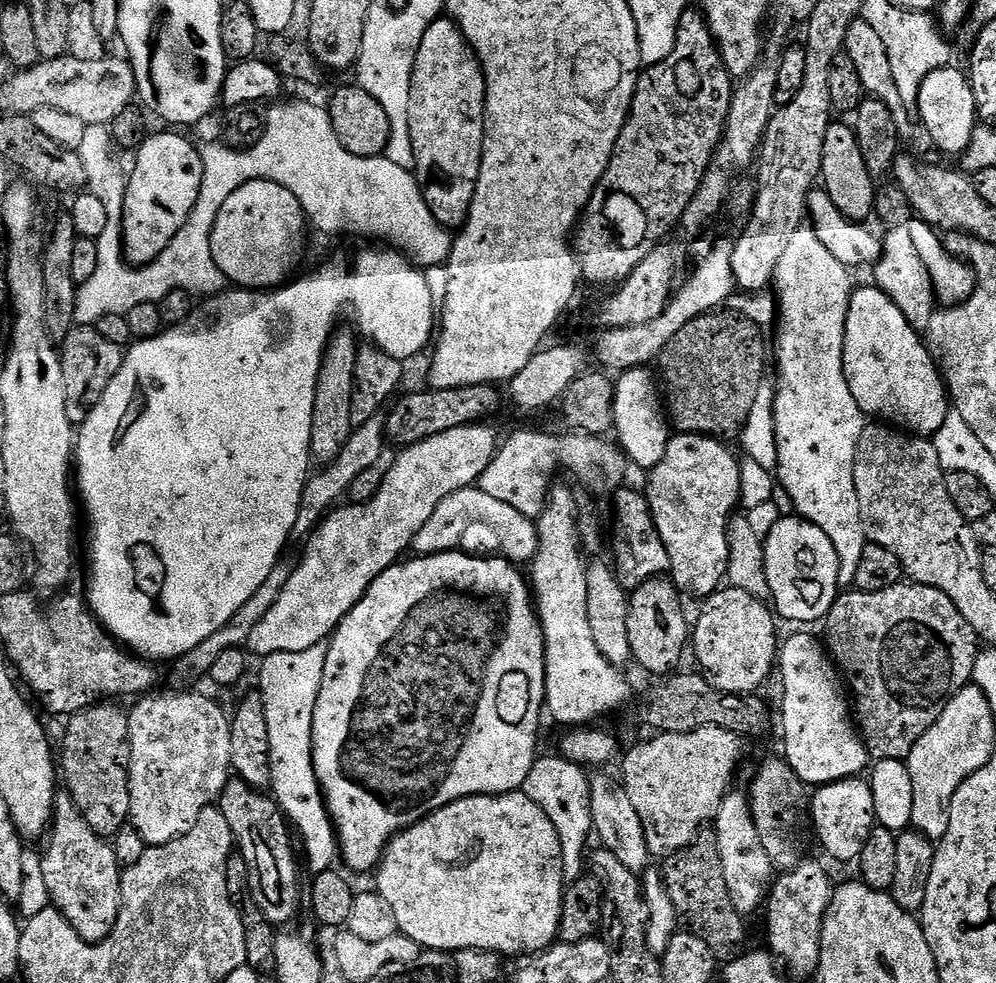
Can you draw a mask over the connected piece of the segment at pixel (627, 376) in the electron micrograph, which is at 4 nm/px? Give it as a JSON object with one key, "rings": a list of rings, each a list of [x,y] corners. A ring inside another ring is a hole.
{"rings":[[[642,367],[619,373],[615,381],[616,397],[612,403],[614,432],[615,435],[620,435],[619,447],[635,467],[637,464],[644,468],[643,470],[652,469],[660,461],[670,439],[670,428],[662,411],[661,397],[658,395],[658,384],[654,376],[652,381],[648,371],[647,367]]]}

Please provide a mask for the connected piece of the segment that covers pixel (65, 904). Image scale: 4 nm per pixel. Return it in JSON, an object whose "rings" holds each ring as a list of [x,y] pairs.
{"rings":[[[67,794],[56,797],[47,840],[48,849],[42,852],[41,866],[51,903],[68,919],[70,926],[78,930],[82,939],[91,944],[102,942],[114,930],[120,913],[122,869],[113,845],[90,830],[90,822],[86,822]]]}

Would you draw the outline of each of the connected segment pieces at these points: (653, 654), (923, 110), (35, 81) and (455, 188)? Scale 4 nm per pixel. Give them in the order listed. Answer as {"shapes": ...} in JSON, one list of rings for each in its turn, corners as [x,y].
{"shapes":[[[[668,578],[647,580],[631,593],[628,601],[626,627],[630,634],[632,660],[640,663],[646,671],[653,672],[656,678],[667,677],[684,652],[686,656],[690,644],[690,616],[688,620],[683,603],[680,591]]],[[[956,66],[934,70],[922,82],[918,90],[918,102],[914,105],[915,111],[920,111],[920,120],[928,131],[928,136],[950,155],[959,157],[970,146],[972,135],[978,127],[974,90],[970,86],[967,75],[960,72]]],[[[71,54],[53,60],[41,60],[32,68],[25,68],[15,73],[12,80],[12,93],[8,100],[12,103],[11,111],[16,114],[31,114],[34,110],[49,108],[63,110],[82,118],[86,126],[92,124],[111,125],[112,119],[122,110],[133,107],[137,99],[134,70],[127,59],[120,60],[112,54],[103,60],[83,60]]],[[[451,18],[435,20],[422,34],[422,46],[414,58],[414,70],[410,82],[410,142],[414,146],[411,163],[416,163],[414,175],[420,183],[426,206],[441,226],[449,230],[464,227],[468,211],[474,202],[476,179],[482,170],[484,149],[484,103],[486,82],[484,71],[475,50],[462,34],[462,30]]]]}

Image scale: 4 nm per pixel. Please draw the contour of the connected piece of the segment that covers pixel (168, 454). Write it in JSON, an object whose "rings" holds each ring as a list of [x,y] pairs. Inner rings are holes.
{"rings":[[[382,246],[382,247],[386,247],[386,248],[368,248],[368,249],[366,249],[366,250],[365,250],[365,252],[364,252],[364,253],[362,253],[362,254],[361,254],[361,256],[360,256],[360,257],[358,257],[358,258],[357,258],[357,260],[356,260],[356,265],[354,265],[354,266],[353,266],[353,268],[352,268],[352,272],[347,272],[347,270],[346,270],[346,269],[344,269],[344,268],[343,268],[343,266],[342,266],[342,265],[340,265],[340,264],[328,264],[328,265],[326,265],[326,266],[325,266],[325,268],[320,268],[320,269],[318,269],[318,270],[317,270],[317,272],[316,272],[316,273],[314,273],[314,274],[313,274],[313,276],[304,276],[304,277],[302,277],[302,278],[301,278],[301,280],[296,280],[296,279],[293,279],[293,280],[292,280],[292,281],[291,281],[291,282],[289,282],[289,283],[287,283],[287,284],[285,284],[285,285],[283,285],[283,286],[281,286],[281,287],[278,287],[278,288],[273,288],[273,289],[271,289],[271,290],[232,290],[232,291],[236,291],[236,292],[231,292],[231,290],[225,290],[225,291],[223,291],[223,292],[221,292],[221,293],[219,293],[219,294],[217,294],[217,295],[215,295],[215,296],[213,296],[213,297],[211,297],[211,298],[208,298],[208,299],[205,299],[205,300],[204,300],[204,301],[203,301],[203,303],[201,303],[201,304],[204,304],[204,305],[202,305],[202,306],[201,306],[201,308],[200,308],[200,305],[199,305],[199,307],[197,307],[197,308],[196,308],[196,309],[195,309],[195,311],[193,311],[193,313],[192,313],[192,315],[190,315],[190,316],[188,316],[188,317],[187,317],[187,318],[185,318],[185,319],[184,319],[184,320],[183,320],[183,322],[182,322],[182,323],[181,323],[181,324],[174,324],[174,325],[171,325],[171,326],[168,326],[168,327],[165,327],[165,329],[164,329],[164,331],[163,331],[163,332],[161,332],[161,333],[160,333],[160,335],[159,335],[159,336],[155,336],[155,337],[154,337],[154,338],[150,338],[150,339],[149,339],[149,340],[142,340],[142,341],[139,341],[139,342],[136,342],[136,343],[133,343],[133,344],[132,344],[132,345],[131,345],[131,347],[129,347],[129,348],[128,348],[128,349],[127,349],[127,351],[125,351],[125,354],[124,354],[124,361],[123,361],[123,362],[122,362],[122,366],[121,366],[121,367],[120,367],[120,369],[119,369],[119,370],[118,370],[118,374],[114,374],[114,382],[110,382],[110,386],[106,386],[106,394],[102,394],[102,398],[101,398],[101,399],[100,399],[100,401],[99,401],[99,402],[98,402],[98,406],[94,406],[94,410],[90,410],[90,414],[89,414],[89,415],[88,415],[88,417],[87,417],[87,418],[86,418],[86,422],[85,422],[85,423],[84,423],[84,424],[81,424],[81,425],[79,425],[79,428],[78,428],[78,435],[77,435],[77,436],[76,436],[76,437],[75,437],[75,440],[74,440],[74,464],[75,464],[75,467],[76,467],[76,464],[77,464],[77,466],[78,466],[78,467],[80,467],[80,492],[81,492],[81,494],[82,494],[82,495],[84,495],[84,504],[85,504],[85,506],[86,506],[86,507],[88,507],[88,528],[89,528],[89,530],[90,530],[90,531],[92,531],[92,569],[90,569],[90,570],[89,570],[89,572],[88,572],[88,592],[87,592],[87,591],[86,591],[86,603],[87,603],[87,605],[88,605],[88,607],[89,607],[89,608],[91,608],[91,610],[92,610],[92,614],[93,614],[93,616],[95,616],[95,617],[96,617],[96,619],[97,619],[97,620],[99,620],[99,621],[100,621],[100,627],[101,627],[101,628],[105,628],[105,629],[106,629],[106,630],[107,630],[107,631],[108,631],[108,632],[109,632],[109,634],[111,634],[111,635],[112,635],[112,636],[113,636],[113,638],[114,638],[114,639],[116,639],[116,640],[119,640],[119,641],[120,641],[120,643],[121,643],[121,644],[123,644],[123,645],[124,645],[124,647],[125,647],[125,648],[127,648],[127,649],[129,649],[129,650],[131,650],[131,651],[133,651],[133,652],[135,652],[135,653],[136,653],[136,655],[138,655],[138,656],[142,656],[142,657],[144,657],[144,659],[145,659],[145,660],[150,660],[150,661],[153,661],[153,662],[161,662],[161,661],[160,661],[160,660],[168,660],[168,662],[172,662],[172,661],[175,661],[175,660],[176,660],[176,659],[177,659],[177,657],[179,657],[179,656],[182,656],[182,655],[184,655],[184,654],[186,654],[186,653],[187,653],[187,652],[188,652],[188,651],[190,651],[190,650],[193,650],[193,649],[194,649],[194,647],[196,647],[196,646],[198,646],[198,644],[199,644],[199,643],[200,643],[200,642],[204,642],[204,641],[205,641],[205,640],[206,640],[206,638],[210,638],[210,634],[214,634],[214,633],[215,633],[215,632],[217,632],[217,631],[218,631],[218,630],[222,630],[222,626],[226,626],[226,622],[230,622],[230,618],[234,618],[234,614],[238,614],[238,610],[242,610],[242,606],[246,606],[246,601],[247,601],[247,600],[249,600],[249,599],[250,599],[250,598],[251,598],[251,596],[253,596],[253,595],[254,595],[254,593],[256,593],[256,592],[257,592],[257,591],[258,591],[258,586],[262,586],[262,582],[266,582],[266,578],[270,578],[270,570],[274,570],[274,566],[275,566],[275,565],[276,565],[276,563],[277,563],[277,562],[278,562],[278,561],[279,561],[279,560],[281,560],[281,558],[282,558],[282,557],[283,557],[283,556],[284,556],[284,555],[285,555],[285,552],[284,552],[284,547],[286,547],[286,546],[287,546],[287,544],[290,544],[290,537],[291,537],[291,535],[292,535],[292,531],[293,531],[293,530],[294,530],[294,522],[295,522],[295,521],[296,521],[296,519],[297,519],[297,518],[298,518],[298,510],[299,510],[299,509],[300,509],[300,499],[301,499],[301,498],[302,498],[302,494],[303,494],[303,493],[304,493],[304,485],[305,485],[305,484],[307,484],[307,483],[308,483],[308,481],[309,481],[309,479],[310,479],[310,471],[309,471],[309,472],[308,472],[308,464],[309,464],[309,465],[310,465],[310,426],[311,426],[311,425],[312,425],[312,415],[313,415],[313,414],[314,414],[314,394],[315,394],[315,393],[316,393],[316,383],[317,383],[317,382],[318,382],[318,370],[319,370],[319,369],[320,369],[320,363],[321,363],[321,362],[322,362],[322,358],[323,358],[323,357],[324,357],[324,351],[325,351],[325,350],[326,350],[326,346],[327,346],[327,345],[328,345],[328,339],[330,339],[330,337],[331,337],[331,336],[332,336],[332,333],[333,333],[333,331],[334,331],[334,329],[335,329],[335,328],[336,328],[336,327],[337,327],[337,325],[339,325],[339,324],[336,324],[336,323],[338,323],[338,322],[339,322],[339,320],[340,320],[340,315],[342,315],[342,314],[343,314],[343,312],[349,312],[349,314],[350,314],[350,315],[352,315],[352,320],[353,320],[353,322],[354,322],[354,323],[356,323],[356,325],[354,325],[354,328],[355,328],[355,331],[356,331],[356,332],[357,332],[357,333],[359,333],[359,335],[360,335],[360,336],[361,336],[361,337],[363,337],[363,339],[364,339],[364,336],[365,336],[365,338],[366,338],[366,339],[368,339],[368,340],[365,340],[365,341],[368,341],[368,342],[374,342],[374,344],[375,344],[375,347],[377,347],[377,348],[380,348],[380,349],[382,349],[382,351],[384,351],[384,352],[385,352],[385,353],[386,353],[386,354],[390,354],[390,355],[391,355],[391,356],[392,356],[392,357],[393,357],[393,358],[395,358],[395,359],[396,359],[396,360],[398,360],[398,361],[401,361],[401,362],[408,362],[408,359],[410,359],[410,358],[411,358],[411,356],[416,356],[416,355],[418,355],[418,354],[419,354],[419,352],[420,352],[420,351],[422,351],[422,350],[423,350],[423,348],[424,348],[424,347],[426,347],[426,346],[427,346],[427,344],[428,344],[428,339],[430,339],[430,340],[429,340],[429,344],[430,344],[430,341],[431,341],[431,340],[432,340],[432,339],[433,339],[433,336],[434,336],[434,325],[435,325],[435,324],[436,324],[436,323],[437,323],[437,320],[438,320],[438,312],[437,312],[437,309],[435,309],[435,308],[433,308],[433,306],[432,306],[432,300],[431,300],[431,296],[430,296],[430,289],[429,289],[429,287],[428,287],[428,286],[427,286],[427,282],[426,282],[426,280],[425,280],[425,278],[424,278],[424,272],[423,272],[423,271],[421,271],[421,269],[419,269],[419,268],[417,268],[417,267],[415,267],[415,266],[414,266],[414,265],[413,265],[413,263],[412,263],[412,261],[411,261],[411,260],[409,260],[409,259],[408,259],[408,257],[407,257],[407,256],[405,256],[405,255],[404,255],[404,253],[403,253],[403,252],[401,252],[401,251],[399,251],[399,250],[393,250],[393,249],[392,249],[392,248],[391,248],[391,247],[388,247],[388,246]]]}

